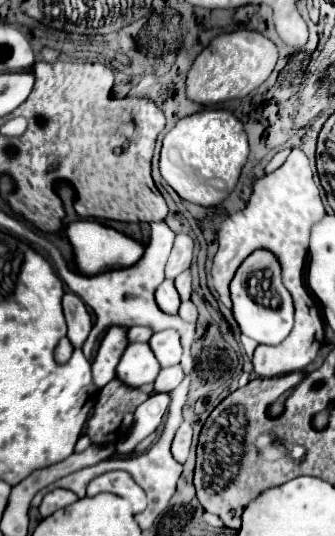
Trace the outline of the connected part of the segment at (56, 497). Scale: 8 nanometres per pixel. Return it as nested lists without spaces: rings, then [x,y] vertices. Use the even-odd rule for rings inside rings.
[[[56,488],[54,492],[48,492],[40,504],[40,514],[46,518],[50,516],[50,512],[56,512],[58,508],[64,508],[68,504],[72,504],[74,500],[78,500],[74,496],[74,492],[70,490],[64,490],[64,488]]]

